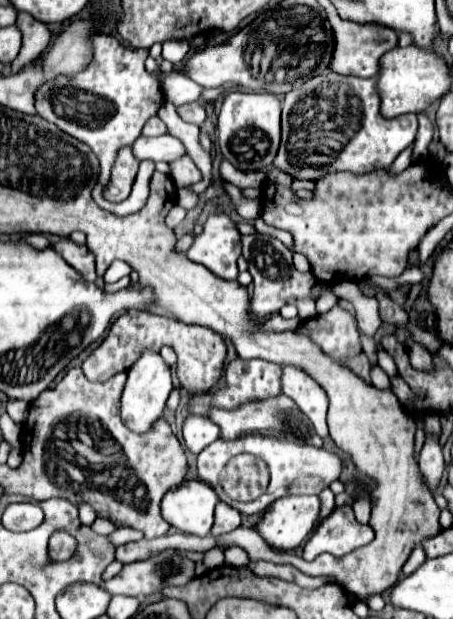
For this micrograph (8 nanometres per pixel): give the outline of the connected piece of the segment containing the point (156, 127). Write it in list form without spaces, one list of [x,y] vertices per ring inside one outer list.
[[[156,115],[156,117],[150,117],[150,119],[146,121],[144,129],[142,129],[142,135],[144,135],[144,137],[158,137],[158,135],[162,135],[162,133],[168,133],[168,129],[166,129],[164,121],[162,121],[158,115]]]

